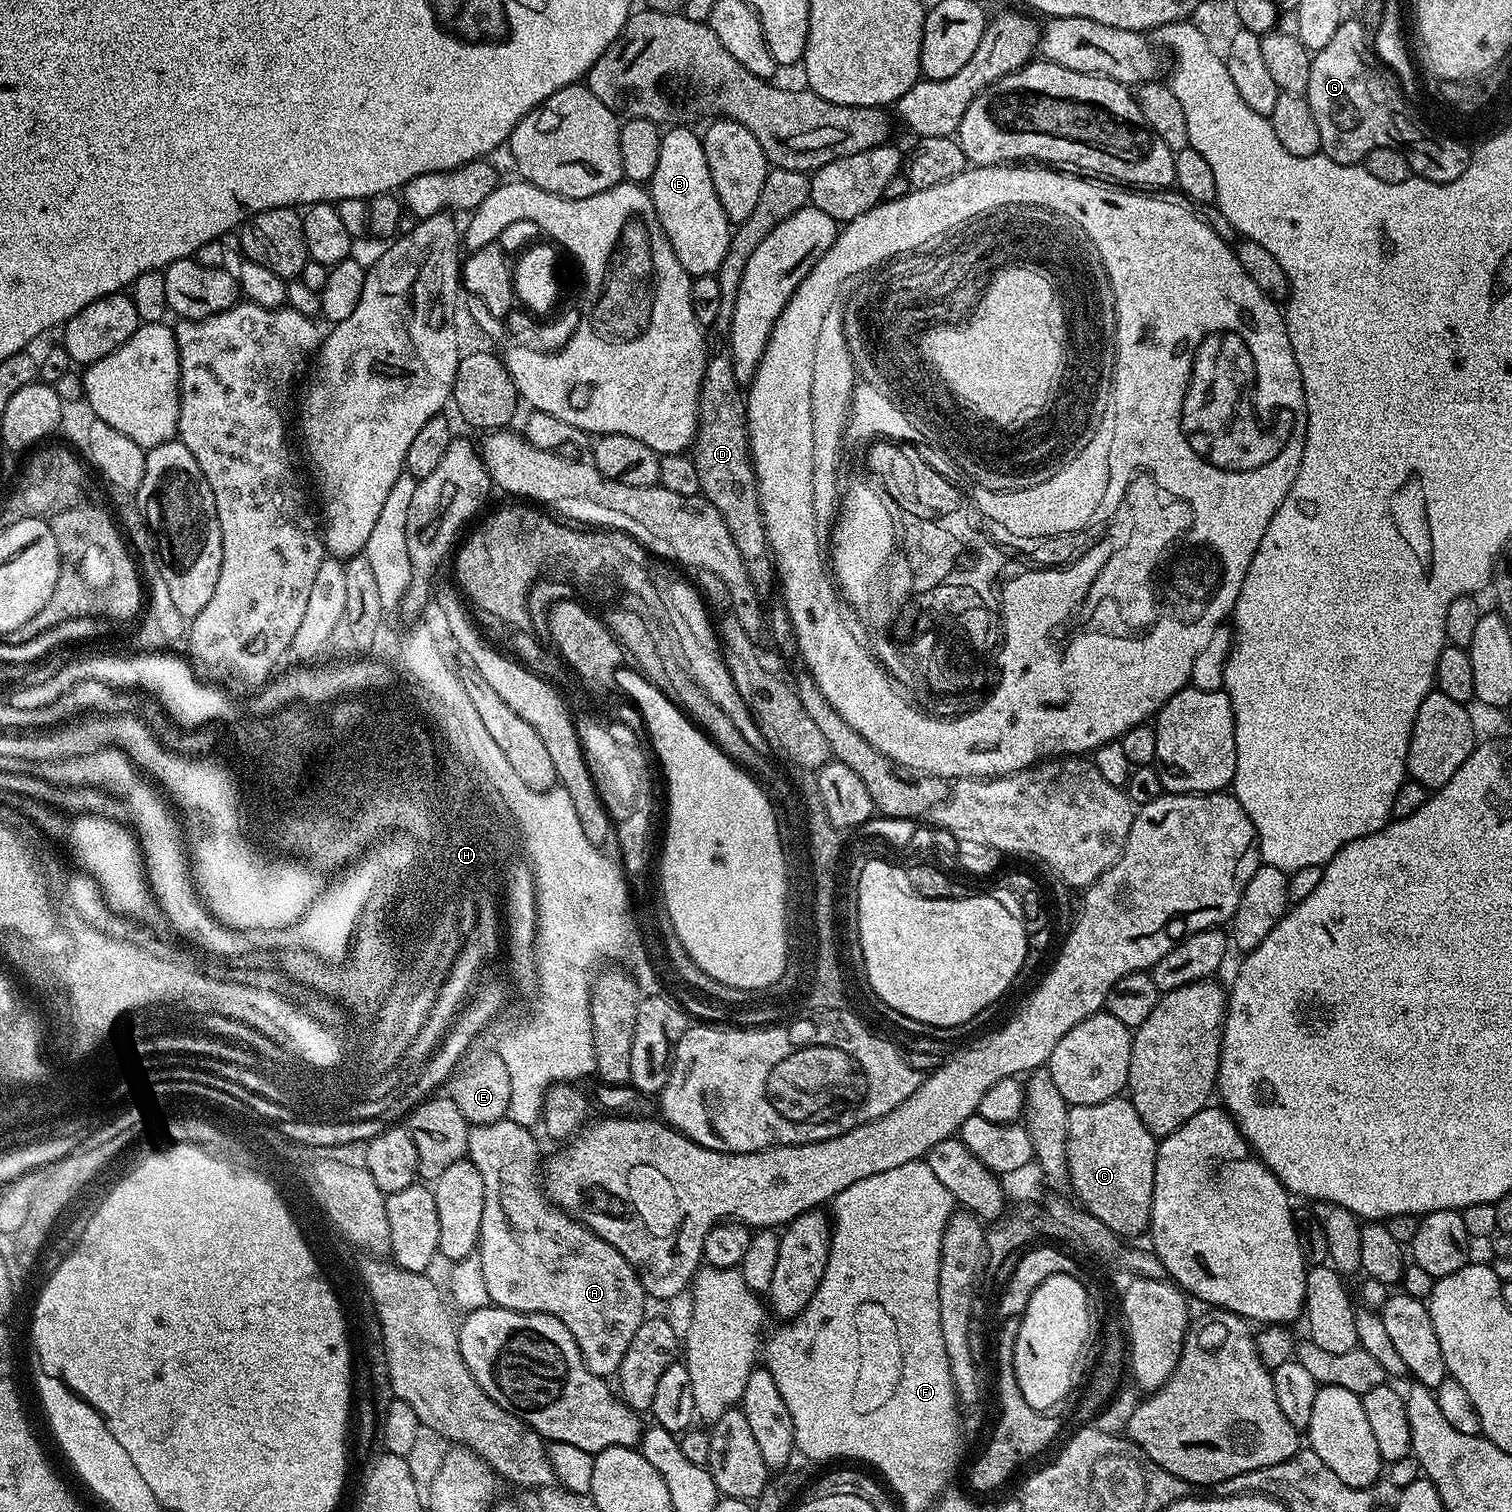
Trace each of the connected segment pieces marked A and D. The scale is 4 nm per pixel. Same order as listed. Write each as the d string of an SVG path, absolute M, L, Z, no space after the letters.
M507 1118L468 1129L467 1159L478 1166L484 1187L478 1253L486 1290L489 1291L491 1303L497 1308L541 1312L558 1318L566 1330L574 1334L574 1342L580 1347L582 1358L591 1372L612 1378L619 1373L622 1358L626 1358L626 1350L630 1350L630 1342L634 1342L638 1326L642 1326L646 1319L646 1293L640 1275L622 1253L550 1202L541 1184L542 1156L540 1160L540 1148L532 1137L532 1131L531 1127Z
M727 350L716 352L713 356L711 353L704 365L696 411L696 439L690 449L690 457L698 474L703 499L711 502L718 514L722 514L734 538L734 546L738 546L746 562L754 590L762 598L768 598L772 592L774 564L770 559L764 515L760 509L756 472L748 454L746 396L742 385L734 378L732 354Z

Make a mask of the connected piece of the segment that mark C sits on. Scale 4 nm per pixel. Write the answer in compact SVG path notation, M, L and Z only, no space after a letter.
M1123 1095L1106 1102L1069 1107L1066 1162L1070 1188L1080 1198L1083 1211L1102 1221L1117 1237L1149 1231L1157 1147L1157 1137Z

